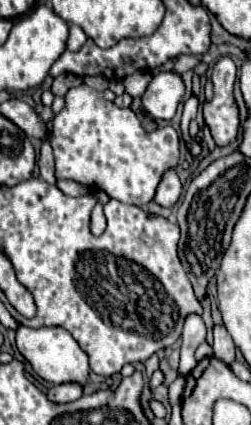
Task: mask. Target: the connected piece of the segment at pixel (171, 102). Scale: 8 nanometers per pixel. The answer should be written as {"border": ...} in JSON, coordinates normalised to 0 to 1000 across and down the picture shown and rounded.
{"border":[[[622,172],[566,219],[566,247],[614,280],[677,285],[733,224],[733,195],[701,172]]]}

